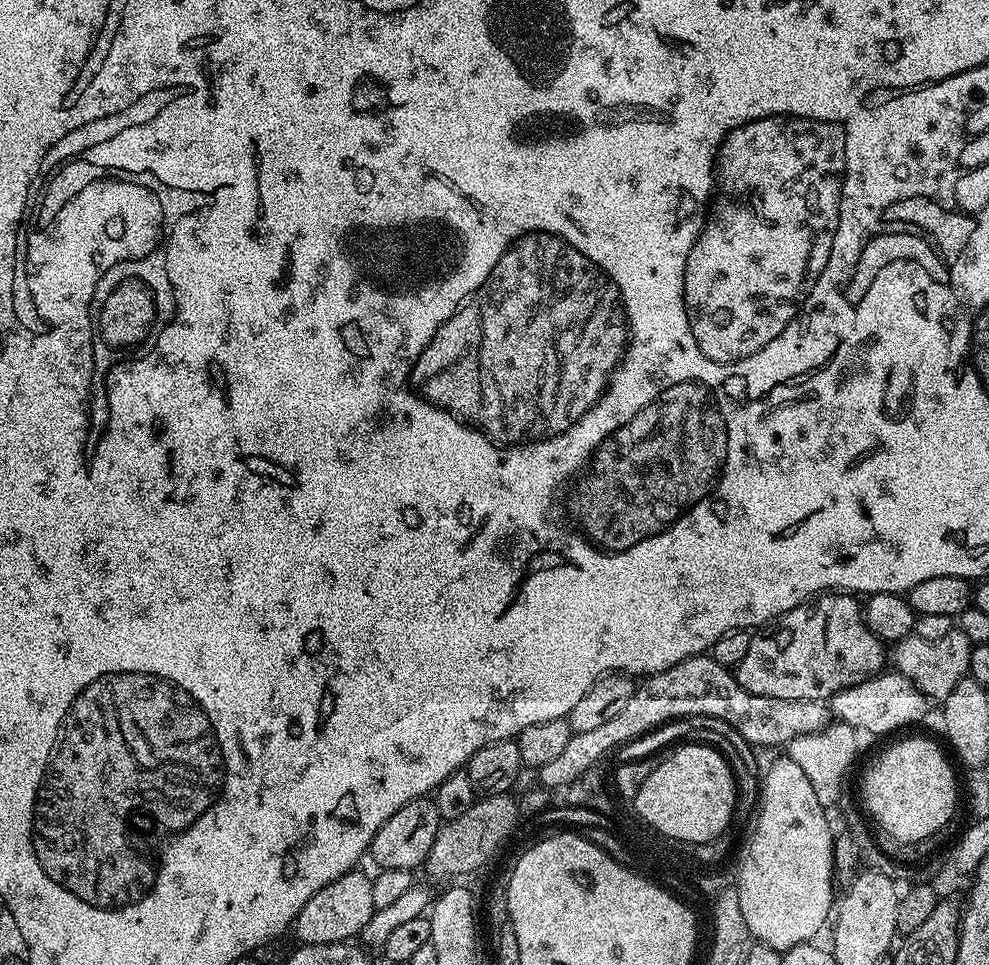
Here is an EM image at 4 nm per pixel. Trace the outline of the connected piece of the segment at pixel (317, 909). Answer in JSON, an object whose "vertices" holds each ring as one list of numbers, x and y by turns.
{"vertices":[[353,870,342,874,342,878,334,878,330,886,322,886,322,890,318,890,318,894,314,894,314,898,302,906,294,925,294,933,301,945,343,944,359,937,360,931,377,910,372,876,360,871]]}

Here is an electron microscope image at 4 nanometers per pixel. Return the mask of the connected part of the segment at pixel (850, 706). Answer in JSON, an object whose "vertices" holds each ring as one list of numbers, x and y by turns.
{"vertices":[[895,670,881,671,879,676,871,676,866,682,850,686,830,698,831,715,839,723,848,724,861,733,869,732,872,736,884,736,907,724,918,723,928,707,930,704,924,693]]}

